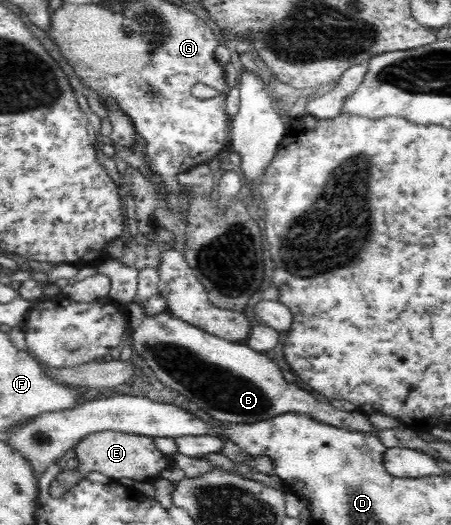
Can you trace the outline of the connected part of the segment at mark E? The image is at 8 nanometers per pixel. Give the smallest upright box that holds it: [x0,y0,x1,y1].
[74,431,174,482]

